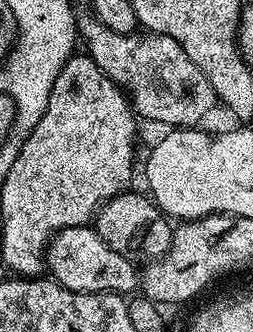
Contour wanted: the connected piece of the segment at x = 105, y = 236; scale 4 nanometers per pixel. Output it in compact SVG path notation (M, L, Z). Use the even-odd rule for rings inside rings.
M133 193L117 194L110 202L105 203L95 215L95 229L106 244L119 252L119 256L134 264L148 264L162 258L169 251L173 243L174 227L170 219L161 213L152 197L144 193Z

